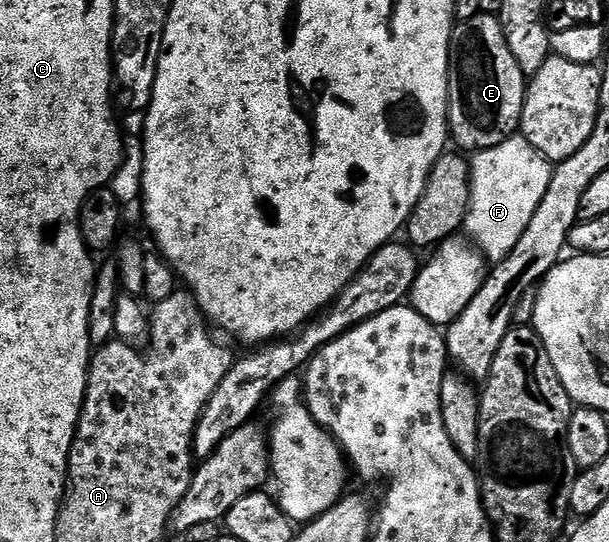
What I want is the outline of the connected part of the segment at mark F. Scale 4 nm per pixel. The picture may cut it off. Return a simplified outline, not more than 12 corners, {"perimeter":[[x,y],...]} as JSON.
{"perimeter":[[521,133],[470,156],[462,230],[500,263],[553,165]]}

